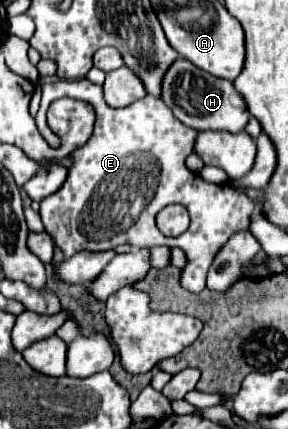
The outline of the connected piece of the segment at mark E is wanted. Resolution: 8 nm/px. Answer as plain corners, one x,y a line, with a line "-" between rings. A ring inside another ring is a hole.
88,79
46,83
35,122
40,135
51,147
58,148
60,139
48,127
47,110
50,103
60,97
90,101
96,109
96,125
90,141
72,153
74,165
68,171
66,183
56,195
40,203
42,223
54,237
54,243
66,257
84,249
108,251
122,243
134,247
180,247
188,255
188,265
181,269
180,284
192,293
200,293
216,251
224,247
230,235
250,227
256,203
230,185
214,185
204,181
198,173
188,171
184,159
192,153
198,133
180,123
160,97
146,95
124,109
114,109
104,101
102,87
-
172,203
184,205
190,213
190,227
180,237
166,237
156,227
156,215

